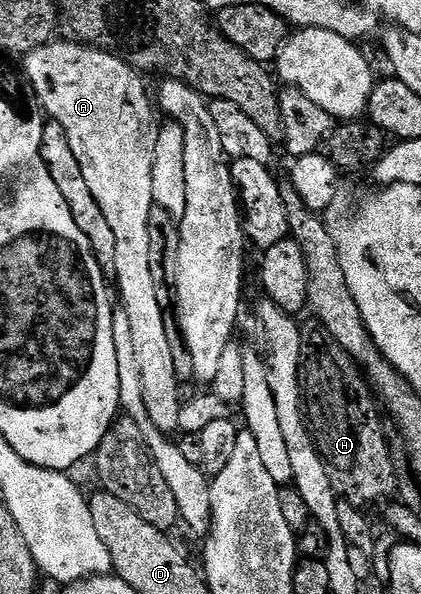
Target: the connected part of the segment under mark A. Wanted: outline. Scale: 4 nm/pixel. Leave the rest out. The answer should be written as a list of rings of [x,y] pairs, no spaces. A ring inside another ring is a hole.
[[[53,41],[23,56],[25,71],[23,74],[31,90],[36,92],[36,98],[45,116],[58,121],[58,125],[66,129],[66,137],[70,137],[70,149],[74,149],[74,157],[78,157],[78,165],[82,165],[82,173],[86,176],[86,185],[90,185],[94,201],[98,201],[102,213],[106,213],[106,221],[110,221],[110,230],[114,233],[116,270],[114,282],[120,290],[119,306],[130,321],[132,348],[142,377],[142,401],[146,403],[146,413],[150,413],[150,421],[154,421],[157,429],[172,433],[178,428],[178,413],[182,406],[182,398],[180,399],[182,379],[176,374],[174,349],[170,349],[168,336],[170,323],[169,320],[164,320],[166,307],[161,303],[160,295],[154,293],[154,276],[150,274],[150,229],[148,228],[150,213],[154,206],[152,202],[154,149],[158,149],[161,124],[156,123],[157,112],[154,110],[153,100],[152,103],[148,100],[148,91],[140,80],[143,79],[141,72],[111,51],[102,51],[86,43],[63,42]]]

